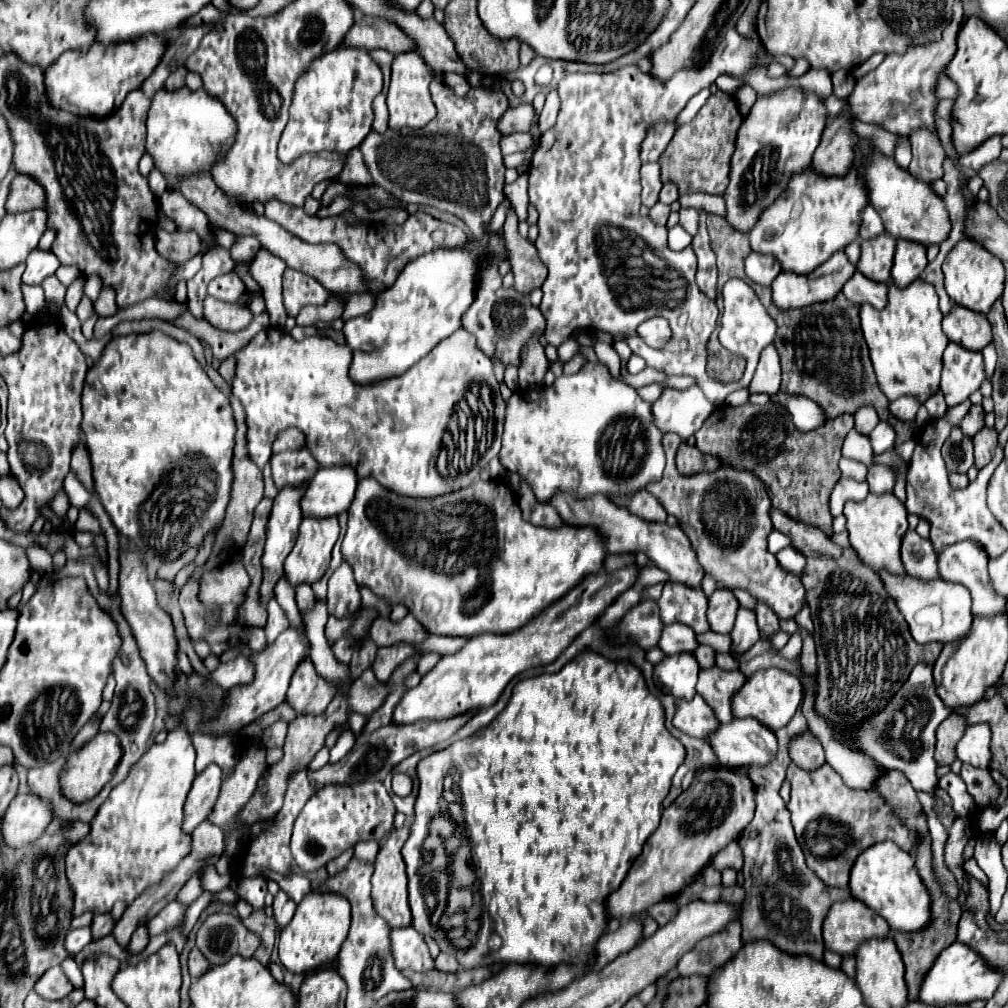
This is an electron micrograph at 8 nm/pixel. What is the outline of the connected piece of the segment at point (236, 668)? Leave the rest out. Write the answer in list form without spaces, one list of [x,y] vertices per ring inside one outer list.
[[[239,653],[233,661],[221,663],[209,675],[209,683],[221,687],[223,691],[227,691],[227,689],[233,689],[237,685],[249,685],[249,683],[253,683],[253,677],[255,677],[255,667],[251,663],[251,657]]]

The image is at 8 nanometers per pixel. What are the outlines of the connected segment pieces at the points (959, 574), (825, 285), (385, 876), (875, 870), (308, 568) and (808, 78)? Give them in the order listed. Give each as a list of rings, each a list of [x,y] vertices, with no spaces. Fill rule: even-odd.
[[[961,541],[945,549],[937,559],[937,565],[939,575],[945,581],[963,583],[971,591],[975,615],[993,615],[1005,611],[1005,599],[997,597],[997,593],[989,589],[985,551],[973,541]]]
[[[837,251],[835,255],[831,255],[829,261],[825,261],[821,267],[817,267],[813,273],[809,275],[797,275],[797,273],[787,273],[783,271],[777,279],[775,279],[775,305],[779,309],[795,309],[795,307],[805,307],[811,303],[821,303],[821,301],[829,301],[833,299],[843,285],[853,277],[855,273],[855,265],[849,263],[847,255],[843,251]]]
[[[403,825],[399,829],[393,829],[387,839],[381,843],[381,849],[377,853],[375,861],[375,873],[373,873],[373,905],[377,907],[377,913],[389,923],[391,929],[397,925],[409,925],[411,923],[411,913],[407,905],[407,873],[405,873],[405,863],[401,857],[401,847],[405,845],[409,837],[409,827]]]
[[[893,841],[877,843],[861,853],[851,869],[849,889],[851,897],[863,901],[875,913],[885,917],[893,931],[915,933],[931,923],[931,893],[915,869],[913,857]]]
[[[305,517],[299,527],[299,537],[285,559],[283,571],[295,587],[301,581],[313,583],[323,577],[331,561],[331,549],[339,537],[337,517]]]
[[[735,29],[725,35],[725,45],[719,45],[701,69],[681,69],[669,81],[659,81],[651,73],[643,73],[637,65],[627,65],[615,69],[611,73],[571,73],[567,75],[559,87],[561,109],[555,123],[555,141],[549,149],[549,159],[529,167],[529,201],[539,211],[539,237],[535,241],[539,259],[549,269],[549,277],[543,283],[543,301],[539,305],[541,313],[547,319],[545,339],[549,345],[559,347],[565,339],[569,339],[575,331],[605,331],[605,333],[625,333],[635,335],[635,327],[649,317],[665,317],[671,325],[671,341],[661,349],[649,349],[645,343],[629,343],[635,355],[643,357],[647,367],[659,369],[667,375],[691,375],[697,379],[697,385],[703,389],[705,397],[711,403],[723,403],[725,397],[737,389],[743,389],[751,383],[761,351],[775,339],[775,321],[769,317],[753,289],[741,279],[727,281],[723,287],[723,303],[725,311],[721,317],[719,341],[731,353],[743,355],[746,368],[743,377],[733,383],[713,381],[707,375],[707,341],[717,327],[717,305],[707,299],[697,283],[697,257],[691,247],[683,251],[671,251],[667,247],[667,229],[657,227],[649,217],[639,213],[641,209],[641,183],[639,183],[639,145],[641,137],[645,137],[645,125],[649,125],[649,117],[657,117],[657,113],[669,113],[669,117],[677,117],[687,101],[697,95],[701,89],[711,87],[715,79],[723,73],[743,77],[757,93],[767,95],[779,91],[783,87],[801,87],[807,91],[819,93],[819,97],[831,95],[831,75],[825,71],[807,71],[799,79],[791,79],[787,75],[779,79],[769,79],[765,69],[751,69],[761,43],[759,39],[751,41],[741,37]]]

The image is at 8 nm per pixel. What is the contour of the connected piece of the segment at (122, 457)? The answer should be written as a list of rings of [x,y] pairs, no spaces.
[[[151,331],[145,335],[127,335],[127,337],[115,337],[109,341],[105,347],[103,355],[95,361],[93,369],[87,373],[85,387],[83,387],[83,423],[81,423],[83,439],[91,455],[91,465],[93,465],[93,481],[95,481],[95,491],[109,513],[113,525],[117,527],[119,535],[123,535],[127,541],[131,541],[141,553],[157,557],[161,561],[177,561],[187,549],[195,547],[197,551],[203,547],[203,541],[209,533],[219,531],[225,509],[231,499],[231,485],[233,485],[233,471],[231,471],[231,461],[233,461],[233,435],[235,435],[235,421],[231,413],[231,405],[227,395],[223,395],[215,383],[207,377],[207,373],[201,369],[201,365],[195,361],[191,347],[187,343],[179,343],[173,337],[163,335],[161,331]]]

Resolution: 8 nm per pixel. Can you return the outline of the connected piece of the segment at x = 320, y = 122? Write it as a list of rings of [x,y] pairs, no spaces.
[[[337,47],[321,57],[315,57],[307,71],[295,81],[289,121],[279,141],[279,161],[291,165],[305,153],[337,151],[345,155],[351,149],[357,149],[371,131],[371,103],[381,93],[381,87],[381,69],[371,55],[365,53],[365,49]]]

